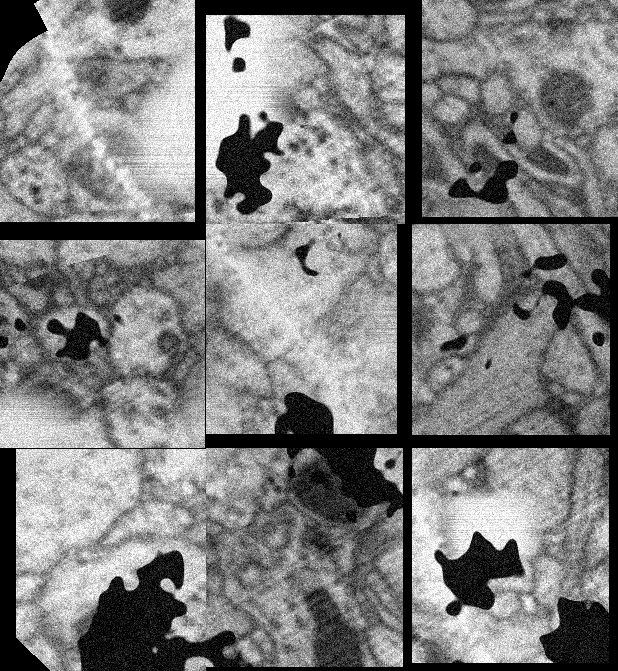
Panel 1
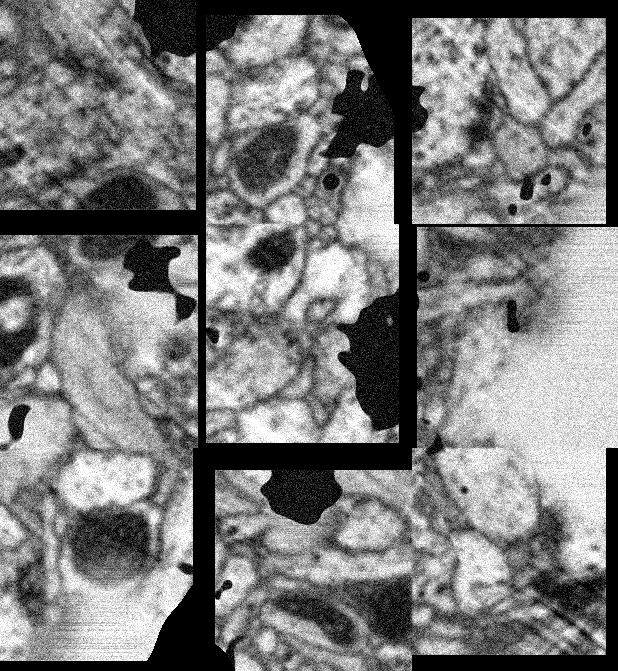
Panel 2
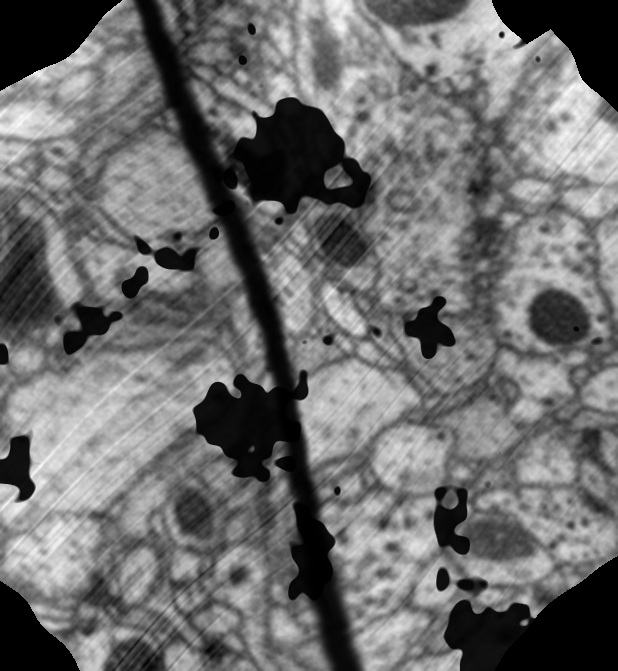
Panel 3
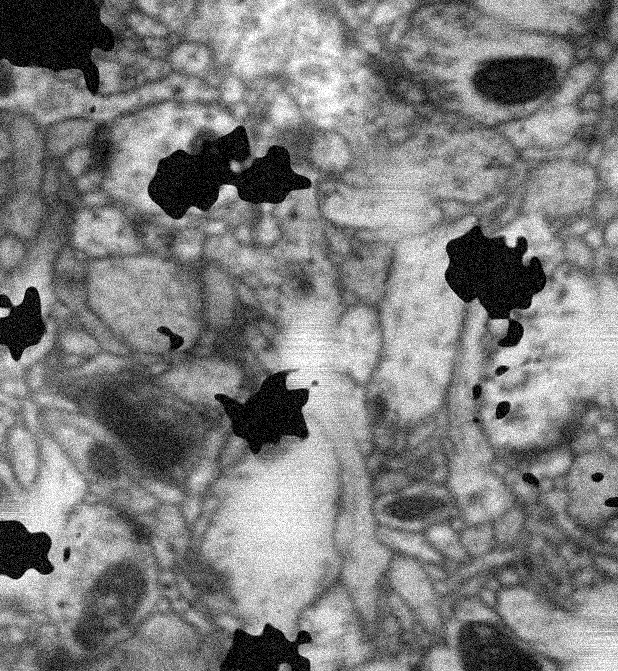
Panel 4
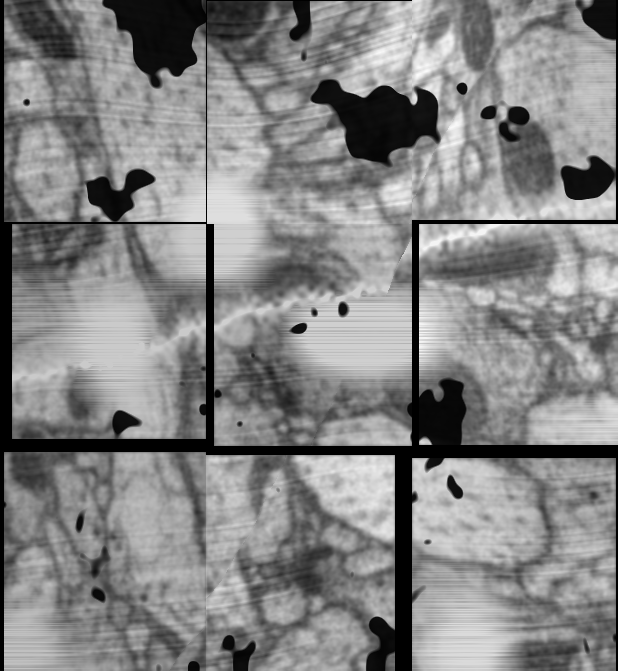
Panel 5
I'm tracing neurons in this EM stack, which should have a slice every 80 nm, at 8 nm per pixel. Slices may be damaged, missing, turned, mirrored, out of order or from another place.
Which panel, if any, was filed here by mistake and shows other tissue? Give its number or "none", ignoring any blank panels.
5

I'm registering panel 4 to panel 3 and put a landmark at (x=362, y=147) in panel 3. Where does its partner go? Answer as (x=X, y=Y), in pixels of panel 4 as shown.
(x=252, y=63)

